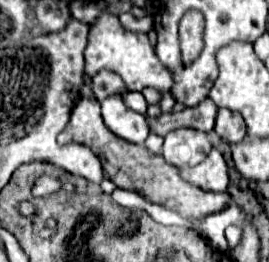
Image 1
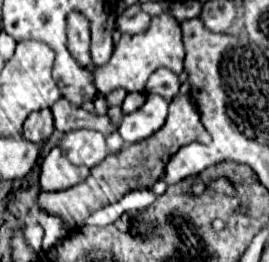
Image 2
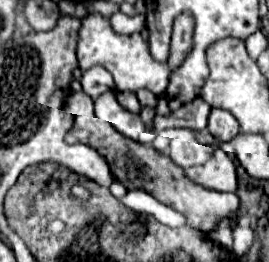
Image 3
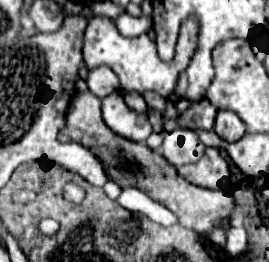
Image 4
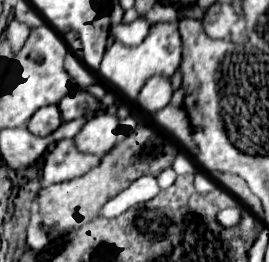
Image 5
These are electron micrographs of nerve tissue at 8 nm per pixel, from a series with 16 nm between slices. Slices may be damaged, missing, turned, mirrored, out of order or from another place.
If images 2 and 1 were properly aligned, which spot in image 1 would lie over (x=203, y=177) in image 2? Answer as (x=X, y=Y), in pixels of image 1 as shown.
(x=65, y=177)

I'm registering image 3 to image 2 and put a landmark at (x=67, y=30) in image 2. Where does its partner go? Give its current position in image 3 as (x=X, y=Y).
(x=194, y=29)

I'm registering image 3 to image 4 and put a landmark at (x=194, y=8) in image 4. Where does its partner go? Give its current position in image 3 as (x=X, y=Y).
(x=187, y=7)

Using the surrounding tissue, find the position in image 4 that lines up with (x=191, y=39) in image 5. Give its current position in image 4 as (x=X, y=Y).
(x=72, y=33)

